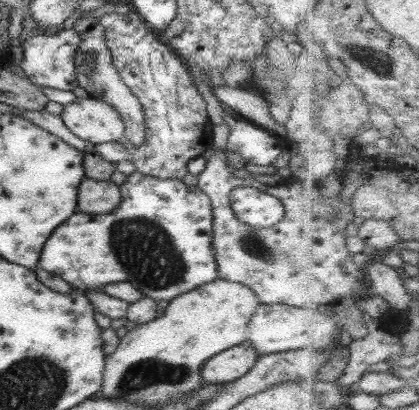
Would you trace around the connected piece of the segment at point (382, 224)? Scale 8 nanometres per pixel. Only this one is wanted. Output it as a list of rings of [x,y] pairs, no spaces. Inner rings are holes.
[[[374,218],[365,219],[358,226],[357,235],[369,246],[377,248],[380,253],[390,250],[394,245],[401,242],[399,233],[393,225],[386,220]]]

